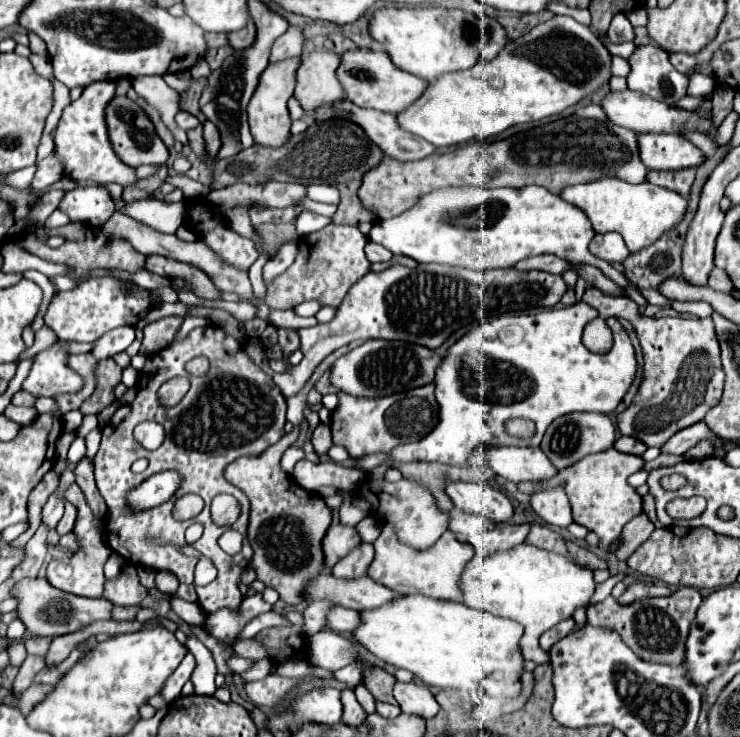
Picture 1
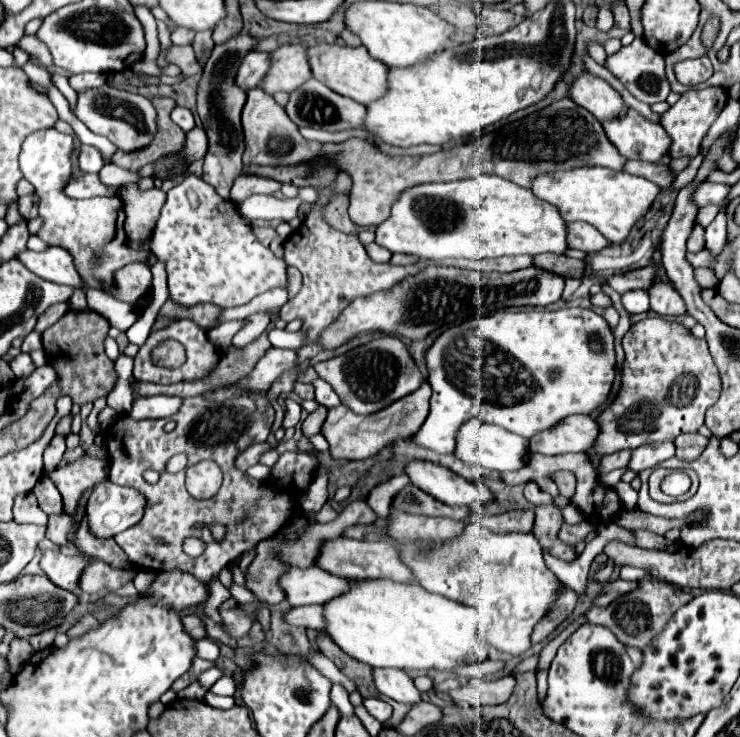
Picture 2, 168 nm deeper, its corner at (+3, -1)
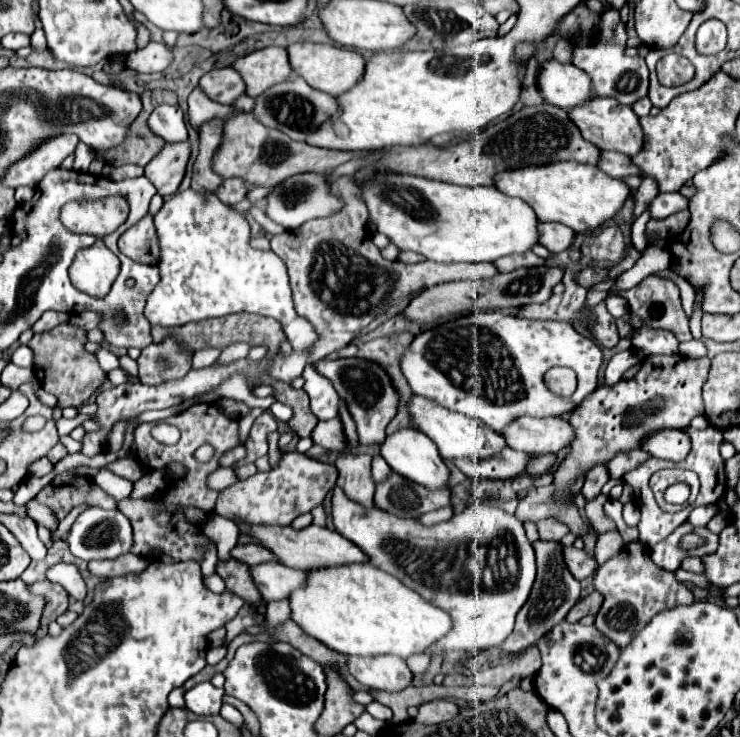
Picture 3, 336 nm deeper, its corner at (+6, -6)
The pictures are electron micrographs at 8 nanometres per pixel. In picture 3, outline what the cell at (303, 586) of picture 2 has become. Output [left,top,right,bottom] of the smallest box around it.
[252,563,308,601]

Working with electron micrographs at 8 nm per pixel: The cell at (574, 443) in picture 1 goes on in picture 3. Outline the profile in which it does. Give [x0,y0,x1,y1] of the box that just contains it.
[504,417,574,455]

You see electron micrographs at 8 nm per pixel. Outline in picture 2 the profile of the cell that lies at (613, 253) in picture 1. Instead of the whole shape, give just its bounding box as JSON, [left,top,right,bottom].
[567,222,609,254]

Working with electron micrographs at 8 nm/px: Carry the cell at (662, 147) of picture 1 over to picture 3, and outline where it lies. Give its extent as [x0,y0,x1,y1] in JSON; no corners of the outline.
[570,97,644,157]

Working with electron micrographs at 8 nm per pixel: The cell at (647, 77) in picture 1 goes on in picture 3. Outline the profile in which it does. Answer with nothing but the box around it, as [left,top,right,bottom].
[572,39,648,105]

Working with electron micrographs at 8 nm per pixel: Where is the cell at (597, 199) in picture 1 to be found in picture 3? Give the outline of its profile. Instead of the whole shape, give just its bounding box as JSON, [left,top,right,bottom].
[496,161,630,235]

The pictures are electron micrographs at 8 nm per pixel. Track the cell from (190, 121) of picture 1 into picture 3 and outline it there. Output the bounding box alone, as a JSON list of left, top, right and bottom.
[150,105,188,143]

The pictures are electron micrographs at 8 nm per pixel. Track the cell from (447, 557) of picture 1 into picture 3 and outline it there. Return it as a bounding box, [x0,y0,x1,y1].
[248,525,370,571]

